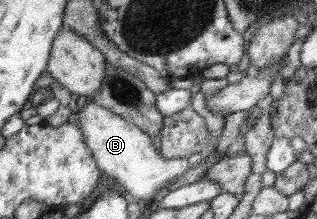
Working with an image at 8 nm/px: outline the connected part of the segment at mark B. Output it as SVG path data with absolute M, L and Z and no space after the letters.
M87 101L85 105L77 107L75 121L81 126L86 145L93 151L99 169L115 179L117 184L123 185L133 201L147 202L147 199L153 199L159 189L173 181L173 177L179 177L189 169L188 158L161 157L155 151L150 135L116 114L114 110Z

